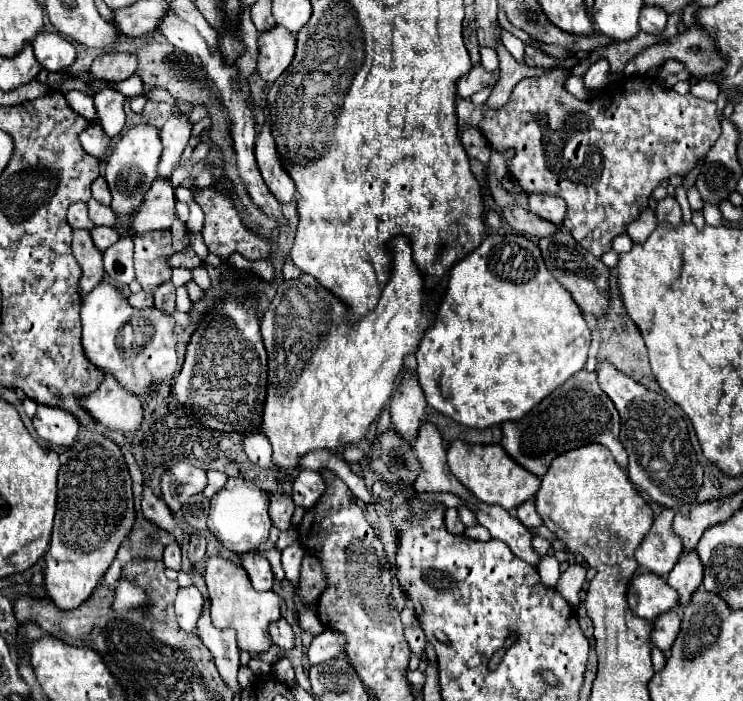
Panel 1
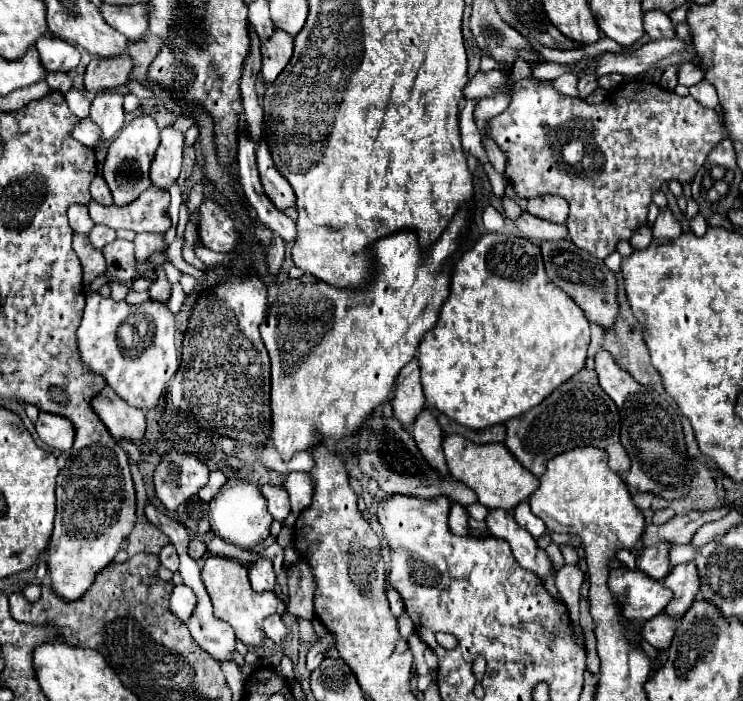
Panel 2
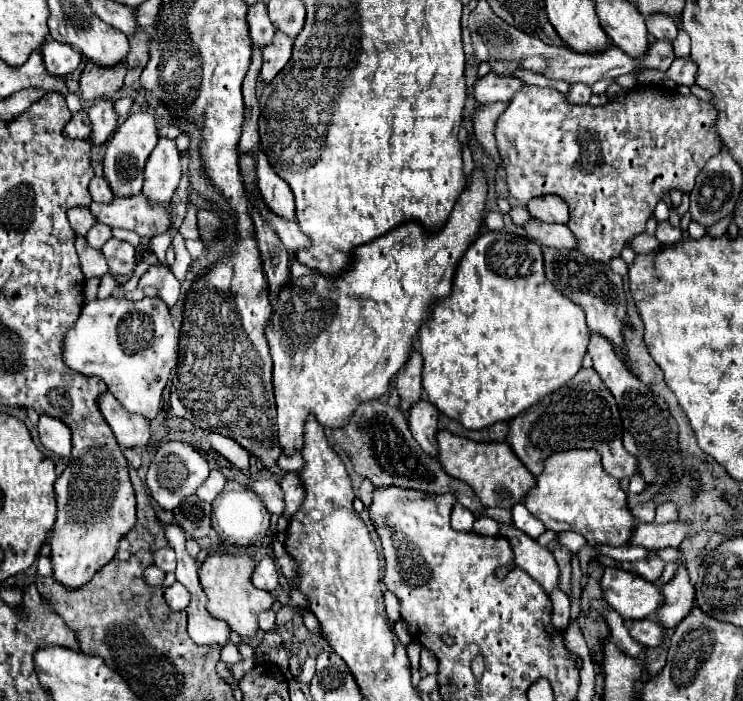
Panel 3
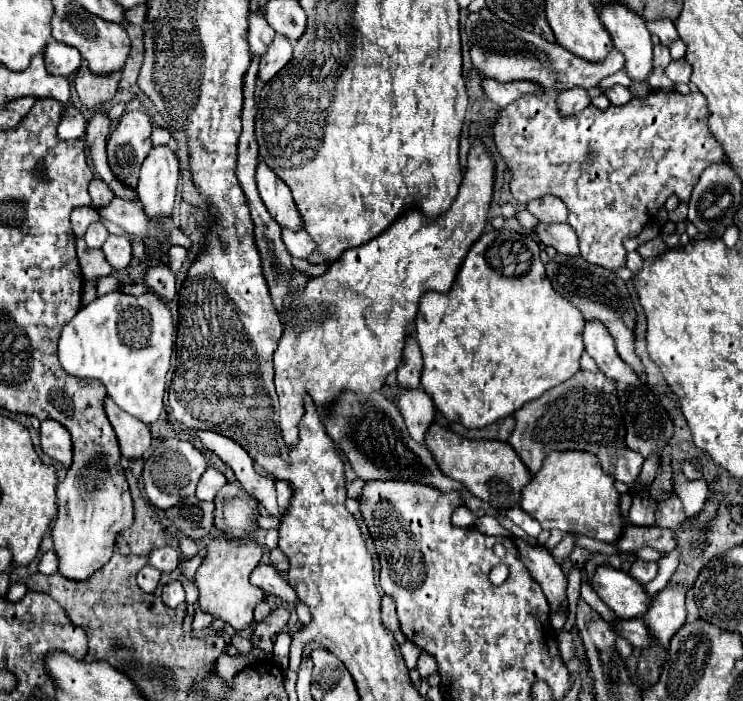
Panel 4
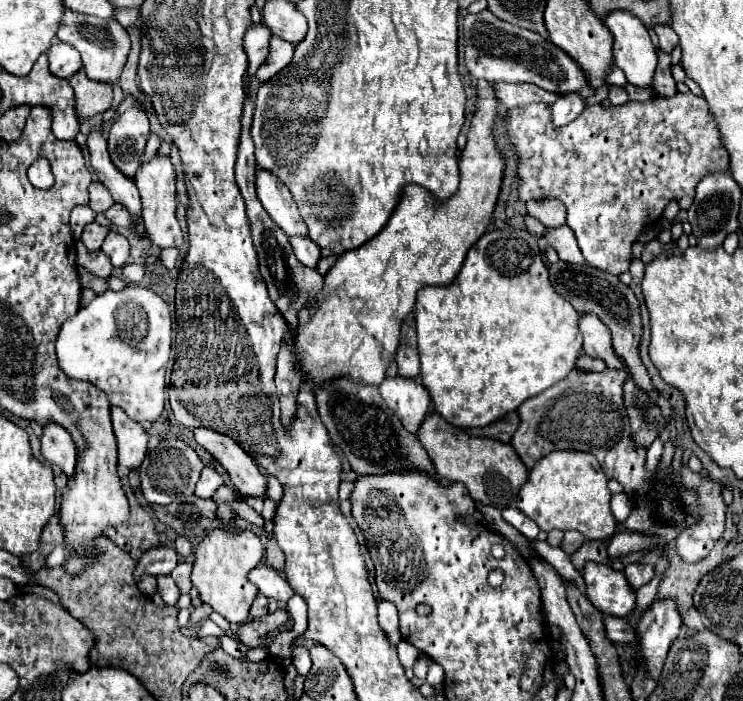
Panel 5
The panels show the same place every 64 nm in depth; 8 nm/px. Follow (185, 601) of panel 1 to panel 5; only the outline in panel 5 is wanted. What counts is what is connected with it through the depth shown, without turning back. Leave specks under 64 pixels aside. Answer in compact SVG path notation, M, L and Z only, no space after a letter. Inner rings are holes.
M158 576L158 592L168 606L174 606L180 598L180 590L170 576Z

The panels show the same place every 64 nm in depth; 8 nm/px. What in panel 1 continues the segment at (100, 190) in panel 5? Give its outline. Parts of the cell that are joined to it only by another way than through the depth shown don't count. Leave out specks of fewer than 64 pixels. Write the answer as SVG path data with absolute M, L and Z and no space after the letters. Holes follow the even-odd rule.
M98 176L96 180L94 180L94 184L92 184L92 196L100 202L100 204L104 204L104 206L108 206L110 204L110 190L108 190L108 184L106 184L106 180L102 178L102 176Z

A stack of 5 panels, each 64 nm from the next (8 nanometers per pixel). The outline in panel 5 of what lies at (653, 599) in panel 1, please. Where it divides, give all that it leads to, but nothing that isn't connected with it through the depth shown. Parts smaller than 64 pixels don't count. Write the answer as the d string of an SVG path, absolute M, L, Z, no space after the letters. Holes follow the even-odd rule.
M588 562L582 576L588 586L588 600L600 612L626 618L636 610L636 592L628 584L624 572L608 564Z

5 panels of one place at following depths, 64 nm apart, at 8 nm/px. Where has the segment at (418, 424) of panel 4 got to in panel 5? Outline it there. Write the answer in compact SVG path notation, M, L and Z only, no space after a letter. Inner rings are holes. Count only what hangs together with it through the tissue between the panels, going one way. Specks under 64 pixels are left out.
M402 376L386 378L380 384L380 394L384 396L386 404L396 412L402 426L418 436L420 424L430 412L430 396L428 390L418 380L408 380Z

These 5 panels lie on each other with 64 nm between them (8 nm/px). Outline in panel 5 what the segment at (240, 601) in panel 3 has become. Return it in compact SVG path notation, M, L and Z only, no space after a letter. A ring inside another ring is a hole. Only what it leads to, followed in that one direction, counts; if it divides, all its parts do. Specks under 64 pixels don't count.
M222 528L212 530L196 548L194 548L194 570L192 586L200 592L200 600L212 606L214 612L224 616L230 624L242 626L250 620L250 606L258 594L258 588L246 578L248 572L260 564L264 546L260 538L250 532L224 532Z

